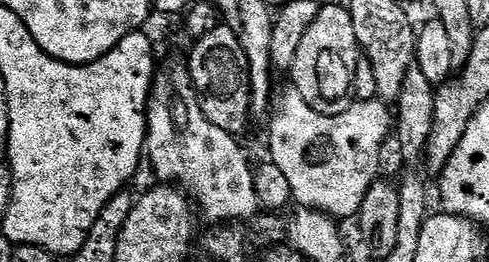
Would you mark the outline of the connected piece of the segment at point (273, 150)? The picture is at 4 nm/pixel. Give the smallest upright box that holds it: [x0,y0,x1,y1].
[269,85,392,220]

